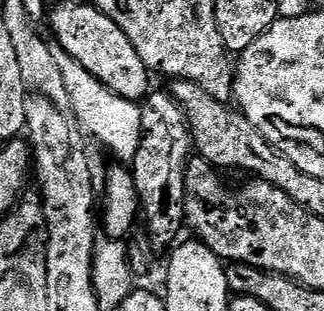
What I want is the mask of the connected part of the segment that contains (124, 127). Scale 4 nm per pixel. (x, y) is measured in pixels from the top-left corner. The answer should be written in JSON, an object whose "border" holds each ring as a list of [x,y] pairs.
{"border":[[[56,44],[51,45],[52,57],[56,60],[56,65],[60,67],[60,76],[64,76],[64,84],[70,93],[70,99],[74,105],[74,115],[82,127],[83,135],[95,138],[102,146],[107,146],[114,154],[126,160],[133,159],[136,148],[140,144],[140,106],[139,103],[130,102],[126,98],[116,96],[100,80],[92,76],[68,52],[64,52]]]}

